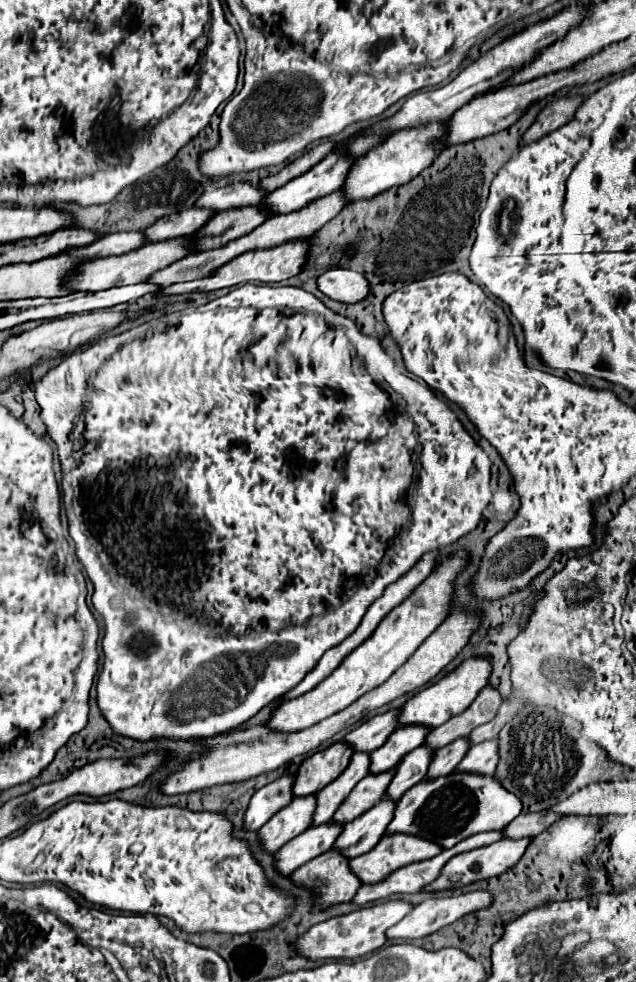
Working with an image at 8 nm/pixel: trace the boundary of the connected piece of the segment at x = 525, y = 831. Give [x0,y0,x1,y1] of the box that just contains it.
[503,810,561,840]

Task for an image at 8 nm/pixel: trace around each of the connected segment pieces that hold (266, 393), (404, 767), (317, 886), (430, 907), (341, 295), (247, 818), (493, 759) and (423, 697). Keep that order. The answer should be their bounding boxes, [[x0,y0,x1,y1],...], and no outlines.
[[35,284,491,742],[385,746,433,800],[291,852,359,910],[387,890,491,940],[317,268,371,304],[243,774,293,830],[455,740,499,776],[397,658,491,728]]

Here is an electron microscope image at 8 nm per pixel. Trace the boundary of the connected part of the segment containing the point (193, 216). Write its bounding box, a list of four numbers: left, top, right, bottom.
[145,208,213,242]

